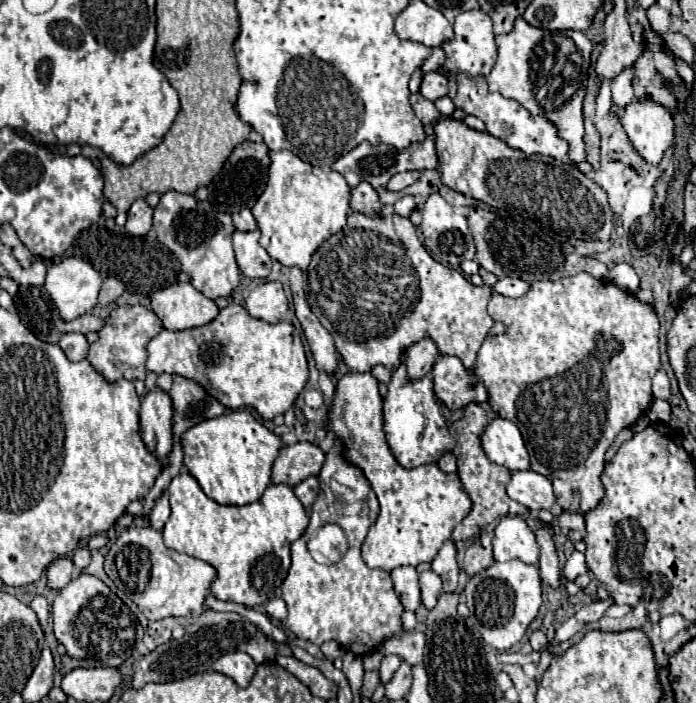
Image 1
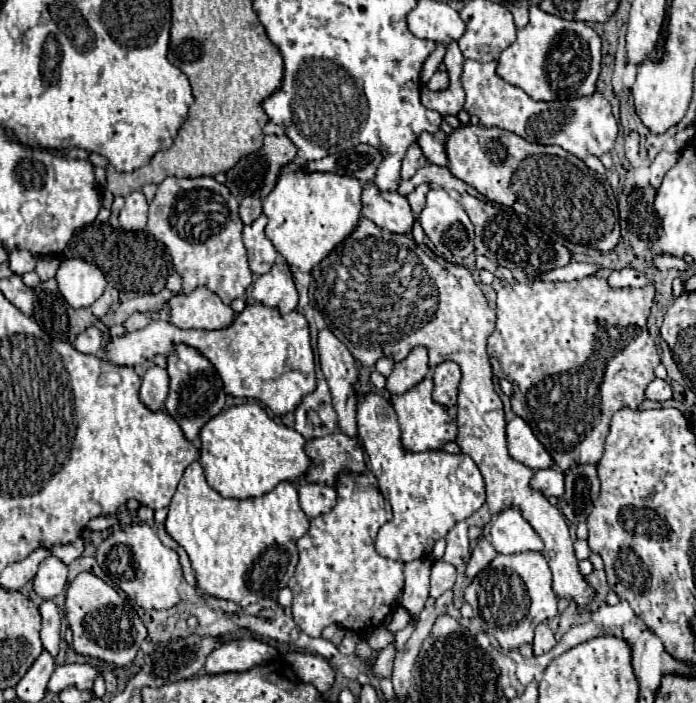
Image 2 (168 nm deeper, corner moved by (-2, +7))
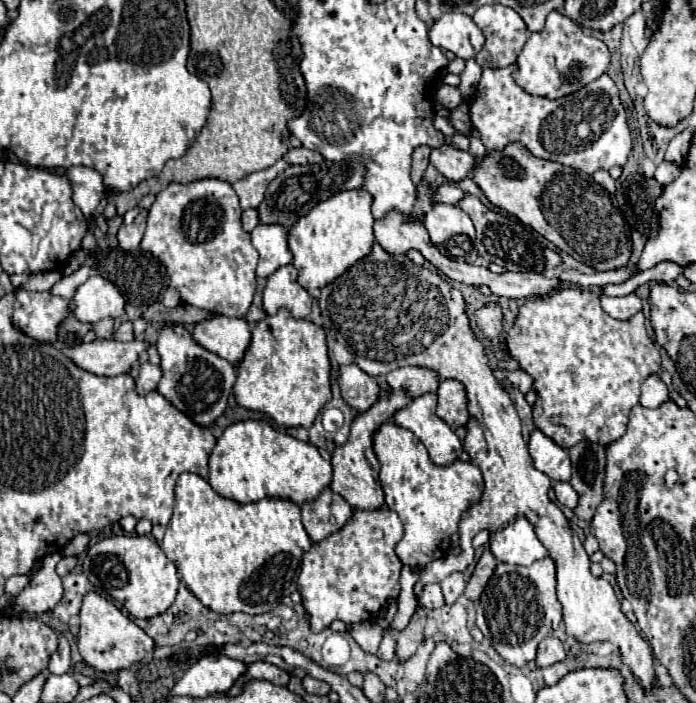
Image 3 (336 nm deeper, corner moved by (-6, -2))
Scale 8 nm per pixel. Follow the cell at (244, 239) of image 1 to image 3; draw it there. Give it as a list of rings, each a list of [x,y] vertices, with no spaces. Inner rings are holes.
[[[258,225],[252,231],[252,243],[260,253],[258,277],[270,277],[282,265],[292,263],[292,253],[288,249],[288,229],[280,225]]]

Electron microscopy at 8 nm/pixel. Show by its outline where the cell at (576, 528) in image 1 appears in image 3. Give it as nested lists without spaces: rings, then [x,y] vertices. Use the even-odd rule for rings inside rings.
[[[580,441],[568,449],[572,459],[572,479],[570,485],[580,495],[580,503],[574,509],[578,519],[590,521],[596,507],[602,503],[602,485],[604,485],[604,467],[606,467],[606,447]]]

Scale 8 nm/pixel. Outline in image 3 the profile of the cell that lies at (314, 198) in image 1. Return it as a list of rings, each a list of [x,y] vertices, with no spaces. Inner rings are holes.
[[[364,189],[342,191],[328,201],[318,203],[306,217],[288,229],[288,245],[298,269],[298,283],[304,289],[320,289],[338,279],[350,265],[370,255],[374,245],[372,197]]]

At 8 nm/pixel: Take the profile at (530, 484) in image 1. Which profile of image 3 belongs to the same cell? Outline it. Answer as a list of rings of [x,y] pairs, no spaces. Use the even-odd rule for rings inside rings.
[[[556,483],[554,485],[554,493],[556,493],[556,499],[568,507],[568,509],[576,509],[578,505],[578,493],[572,489],[570,483]]]

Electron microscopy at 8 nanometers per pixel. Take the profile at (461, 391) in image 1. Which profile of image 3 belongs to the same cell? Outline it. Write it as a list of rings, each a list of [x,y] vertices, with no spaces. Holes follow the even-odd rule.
[[[446,379],[438,387],[438,409],[436,415],[446,421],[452,429],[464,427],[470,419],[466,405],[466,389],[460,381]]]

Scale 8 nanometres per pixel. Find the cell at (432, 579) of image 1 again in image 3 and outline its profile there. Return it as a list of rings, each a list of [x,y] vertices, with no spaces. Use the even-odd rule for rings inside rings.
[[[450,573],[442,583],[442,593],[446,599],[446,605],[452,605],[466,589],[466,581],[464,581],[464,573]]]

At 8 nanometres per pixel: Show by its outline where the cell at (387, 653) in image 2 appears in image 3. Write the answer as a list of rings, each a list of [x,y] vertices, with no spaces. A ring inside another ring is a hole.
[[[418,605],[416,611],[414,611],[414,615],[412,615],[412,619],[410,619],[410,623],[408,623],[408,627],[396,635],[396,641],[398,641],[396,651],[398,651],[398,659],[400,659],[400,661],[406,661],[406,659],[410,659],[410,657],[416,653],[418,645],[420,645],[422,639],[424,639],[426,619],[428,619],[426,609],[422,609],[422,607]]]

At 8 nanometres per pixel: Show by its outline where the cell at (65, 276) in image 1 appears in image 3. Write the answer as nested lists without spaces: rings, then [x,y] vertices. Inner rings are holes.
[[[94,275],[84,285],[80,285],[72,301],[76,305],[74,315],[78,317],[78,321],[88,323],[96,323],[106,317],[116,319],[124,313],[126,307],[126,299],[122,297],[122,293],[100,275]]]

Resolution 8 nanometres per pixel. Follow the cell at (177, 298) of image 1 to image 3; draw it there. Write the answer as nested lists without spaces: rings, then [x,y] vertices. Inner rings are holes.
[[[216,315],[194,327],[194,341],[222,359],[238,365],[250,345],[250,325],[244,319]]]

